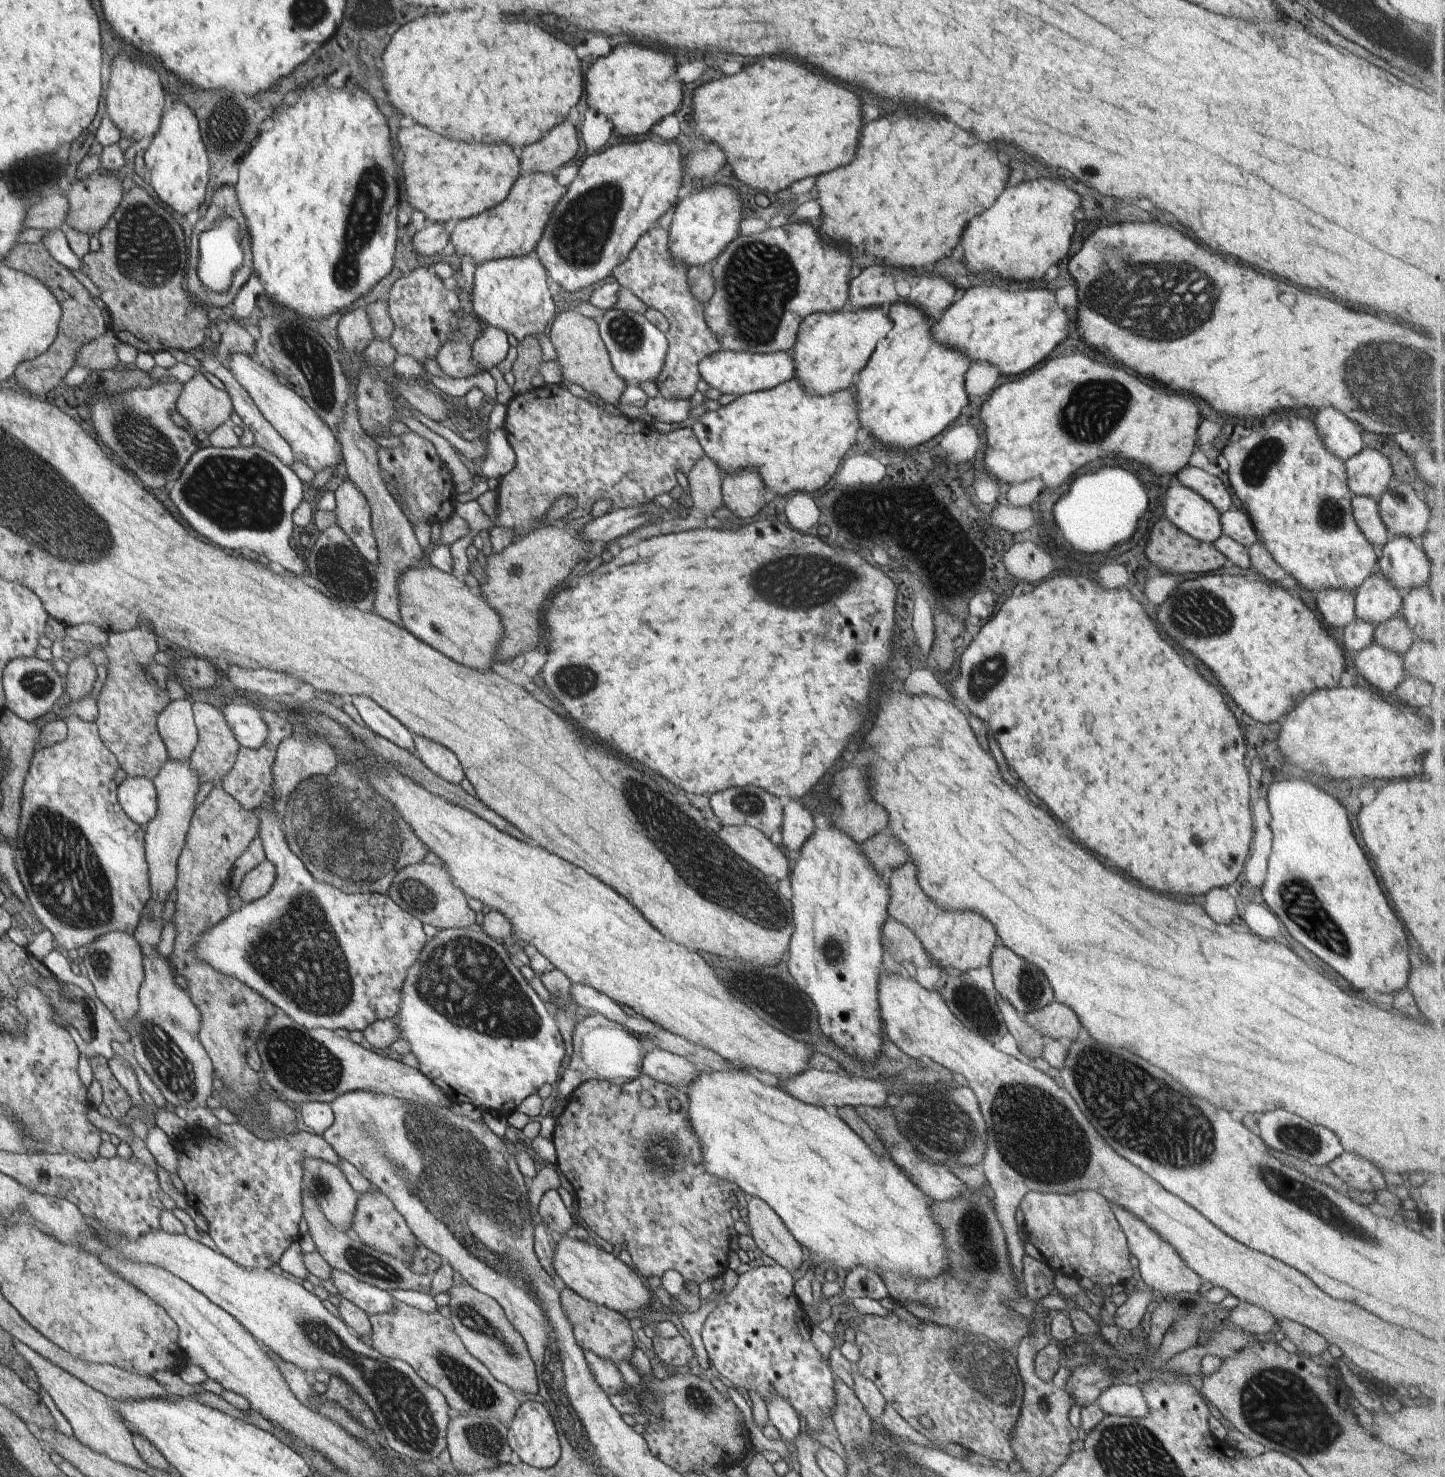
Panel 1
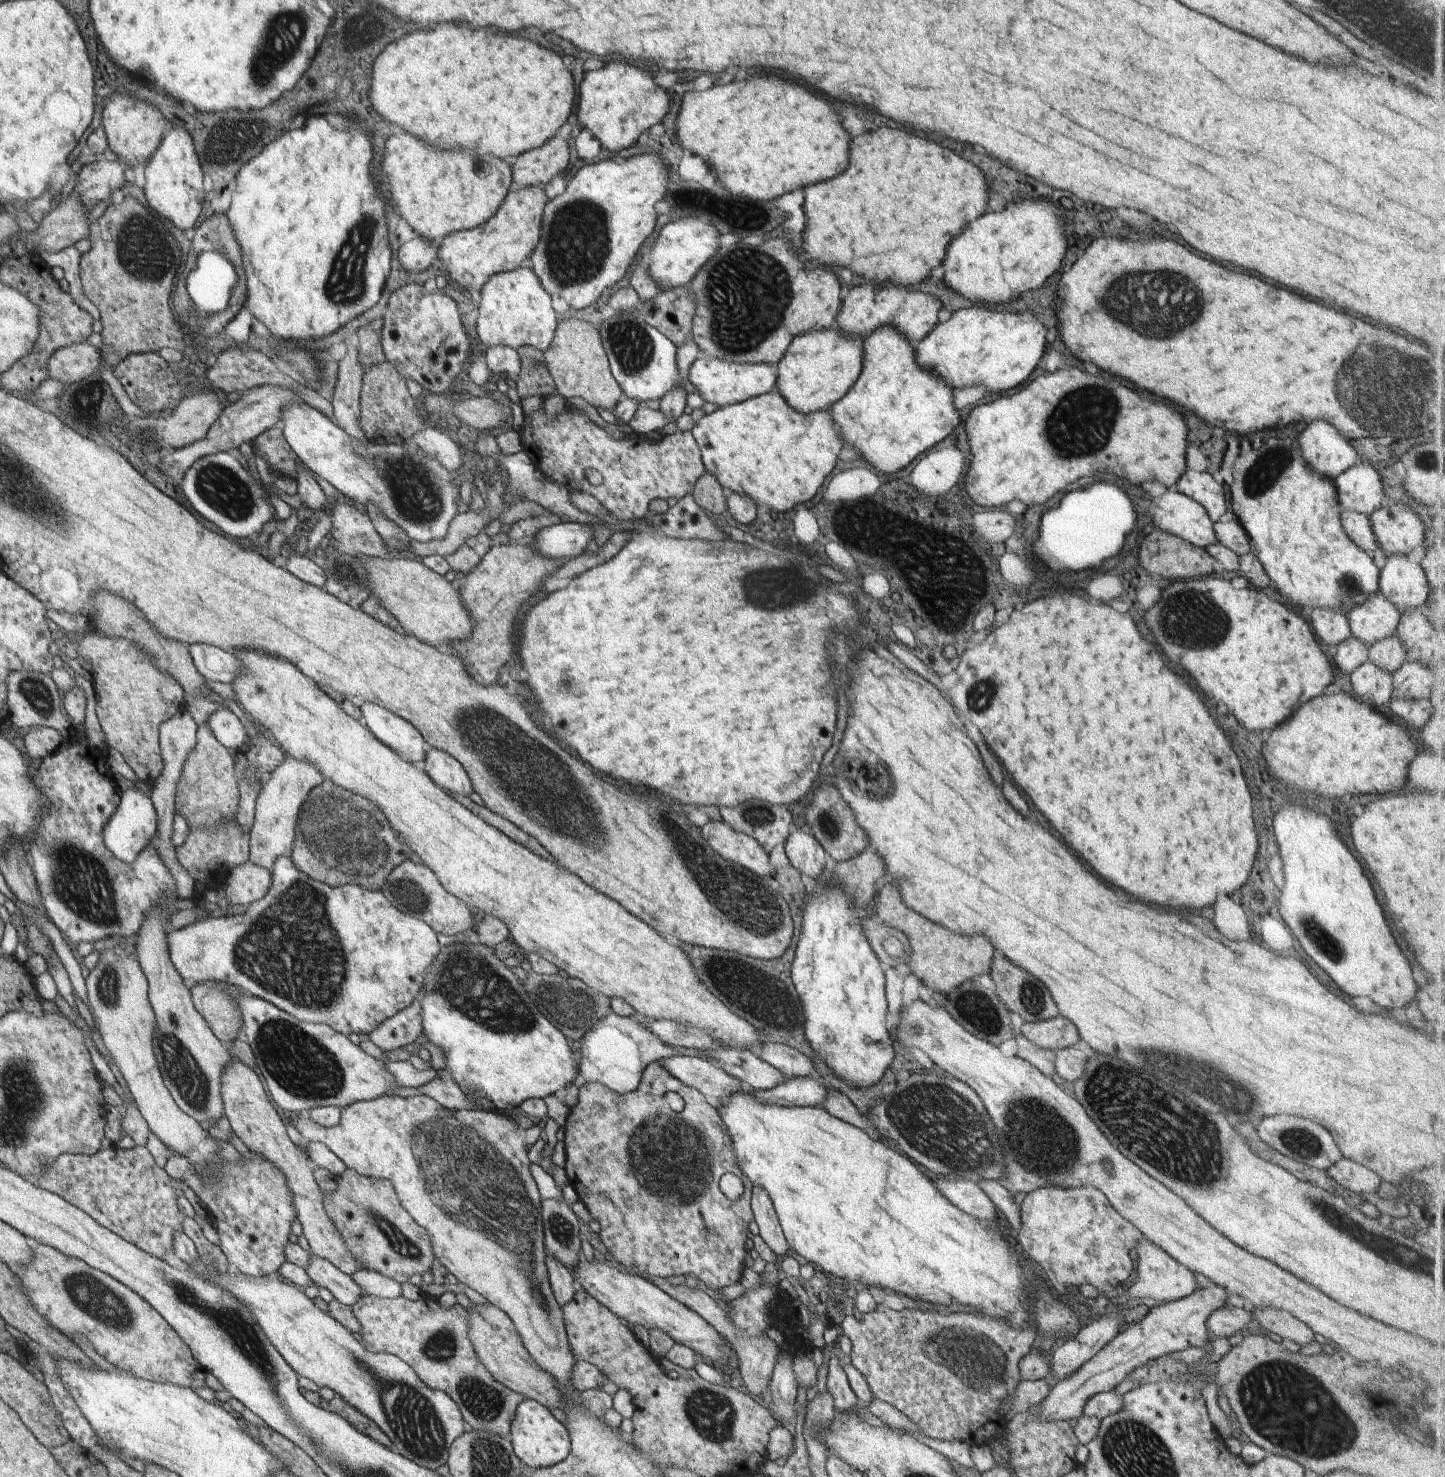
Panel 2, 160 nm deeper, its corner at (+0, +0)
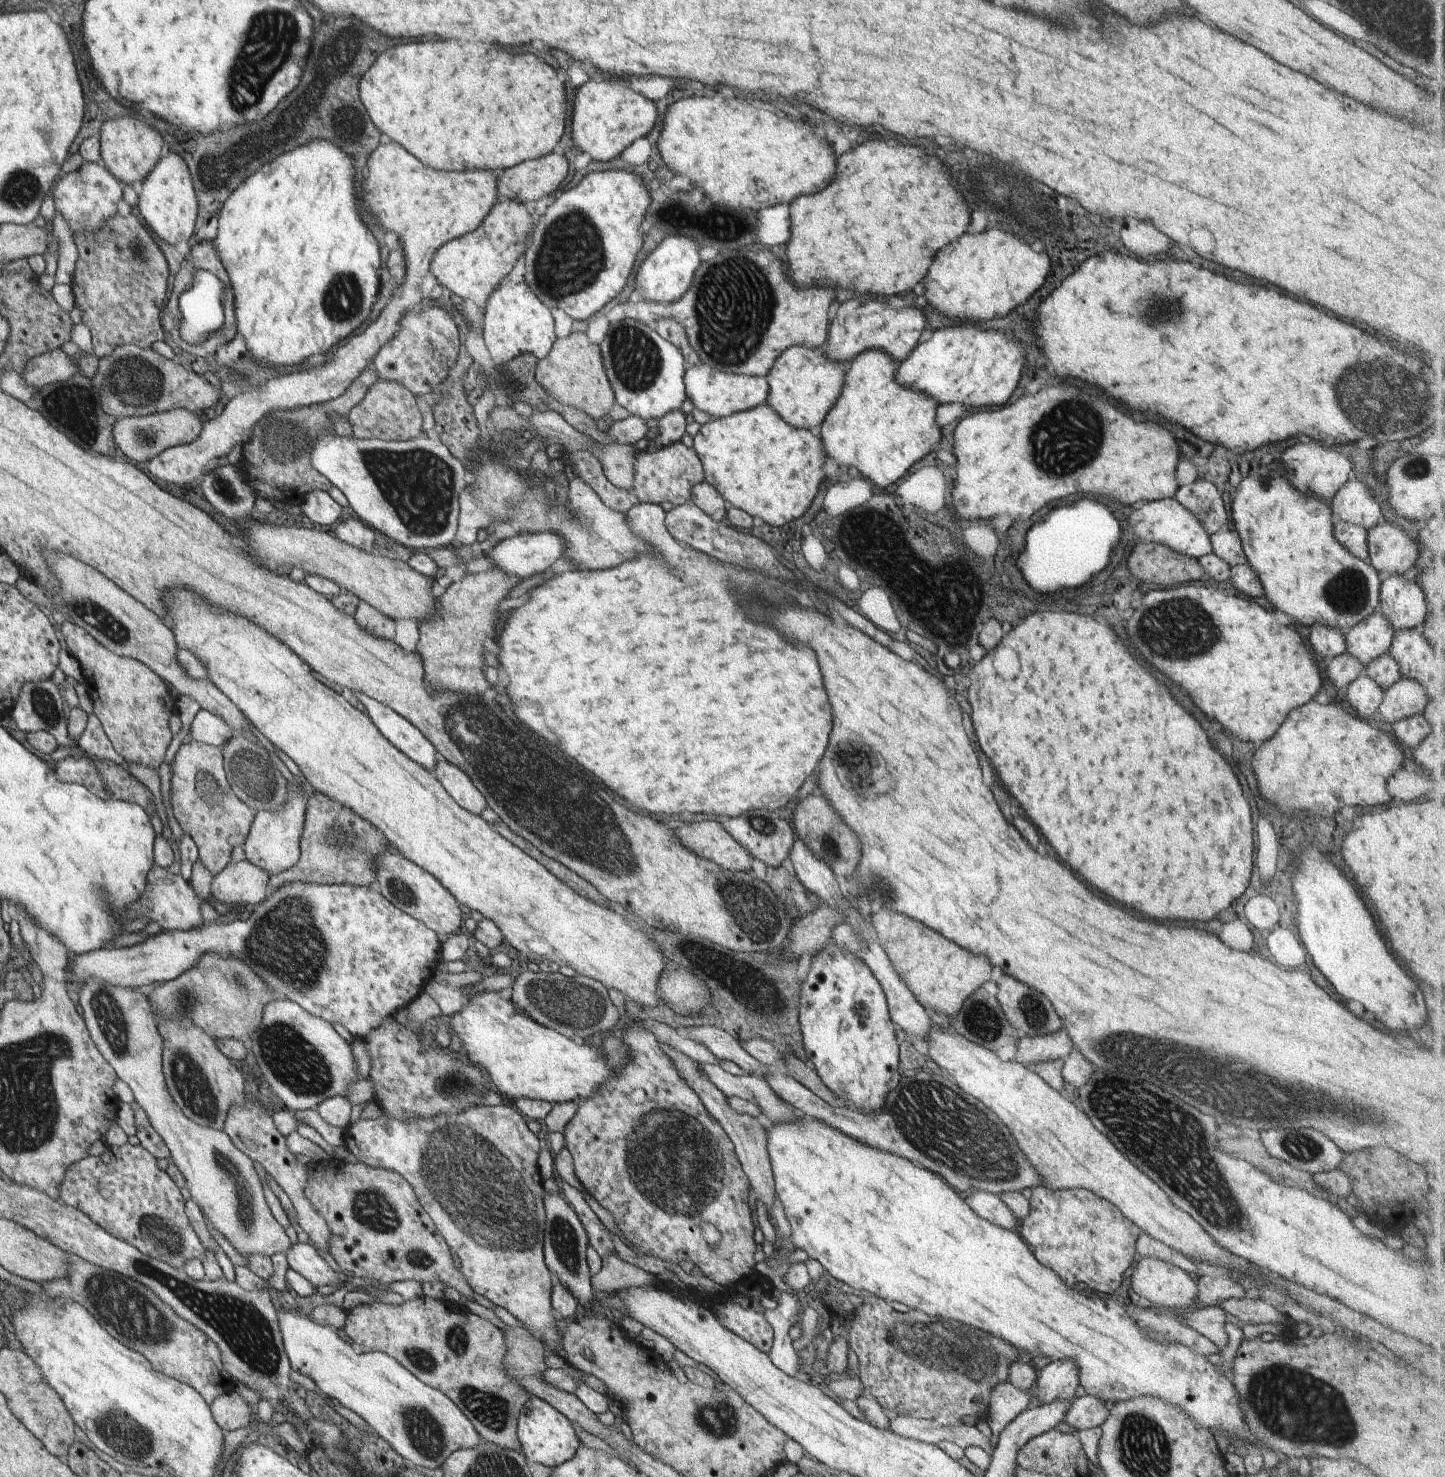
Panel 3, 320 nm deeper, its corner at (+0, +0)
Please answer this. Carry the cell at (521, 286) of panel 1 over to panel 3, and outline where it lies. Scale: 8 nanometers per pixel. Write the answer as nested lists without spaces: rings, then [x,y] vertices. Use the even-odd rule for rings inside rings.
[[[526,282],[498,286],[490,296],[485,307],[483,339],[495,366],[510,362],[522,354],[532,353],[538,360],[546,358],[554,348],[554,320],[552,312]]]

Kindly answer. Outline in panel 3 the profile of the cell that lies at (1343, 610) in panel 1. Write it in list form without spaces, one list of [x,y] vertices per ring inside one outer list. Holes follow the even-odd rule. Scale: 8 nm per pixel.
[[[1312,625],[1308,642],[1312,646],[1312,654],[1318,661],[1334,658],[1347,652],[1344,632],[1333,627]]]

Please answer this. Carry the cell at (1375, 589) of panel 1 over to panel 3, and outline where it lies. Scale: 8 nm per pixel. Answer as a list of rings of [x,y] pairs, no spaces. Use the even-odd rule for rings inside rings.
[[[1378,611],[1345,630],[1346,650],[1367,668],[1375,658],[1389,652],[1394,633],[1393,626]]]

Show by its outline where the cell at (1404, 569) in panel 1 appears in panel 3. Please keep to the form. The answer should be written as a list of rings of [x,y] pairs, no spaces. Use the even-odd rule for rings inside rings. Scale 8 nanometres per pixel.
[[[1391,575],[1380,585],[1379,611],[1395,631],[1422,628],[1429,611],[1420,584],[1409,581],[1413,575]]]

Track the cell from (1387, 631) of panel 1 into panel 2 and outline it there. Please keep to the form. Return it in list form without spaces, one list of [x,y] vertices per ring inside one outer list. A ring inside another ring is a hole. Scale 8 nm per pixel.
[[[1396,634],[1375,642],[1369,648],[1368,661],[1392,674],[1408,662],[1405,648]]]

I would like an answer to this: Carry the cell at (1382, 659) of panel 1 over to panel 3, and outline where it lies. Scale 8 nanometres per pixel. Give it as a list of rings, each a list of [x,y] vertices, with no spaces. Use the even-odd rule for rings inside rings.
[[[1365,672],[1347,687],[1346,700],[1348,704],[1356,710],[1356,714],[1360,718],[1372,721],[1372,715],[1374,712],[1378,712],[1378,707],[1385,697],[1385,691]]]

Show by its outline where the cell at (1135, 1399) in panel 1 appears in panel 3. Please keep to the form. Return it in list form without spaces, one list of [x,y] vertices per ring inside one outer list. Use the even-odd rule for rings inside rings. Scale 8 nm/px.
[[[1080,1393],[1070,1402],[1063,1421],[1075,1429],[1074,1433],[1100,1427],[1109,1415],[1104,1405],[1099,1398]]]

